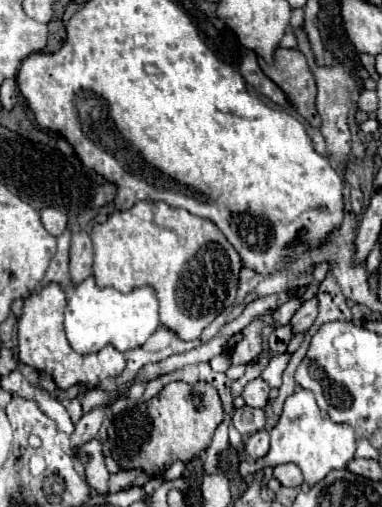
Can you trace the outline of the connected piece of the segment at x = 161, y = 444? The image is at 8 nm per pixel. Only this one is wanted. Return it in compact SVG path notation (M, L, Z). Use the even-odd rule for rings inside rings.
M176 381L176 383L170 383L166 385L156 397L152 397L150 401L144 401L144 403L138 403L136 407L130 407L130 409L124 409L122 413L118 413L112 423L110 423L110 429L108 429L108 451L110 451L110 457L118 463L118 467L122 471L132 471L132 469L138 469L150 477L164 477L166 469L176 463L176 461L182 461L182 463L188 463L192 461L196 455L202 455L208 445L212 443L212 437L214 437L214 431L216 427L222 423L224 419L224 409L222 409L222 403L220 403L220 397L218 397L218 391L208 385L208 383L196 383L196 385L188 385L184 381Z

